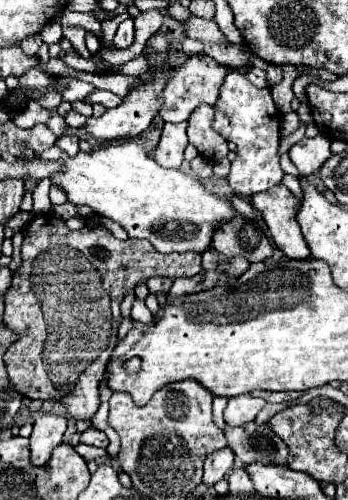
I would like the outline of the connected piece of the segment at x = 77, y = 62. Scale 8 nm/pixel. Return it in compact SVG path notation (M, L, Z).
M63 50L61 58L65 60L65 64L69 64L69 66L73 66L77 70L89 70L89 72L95 70L95 62L93 60L83 60L75 50L69 50L69 52Z

